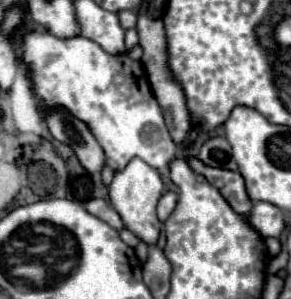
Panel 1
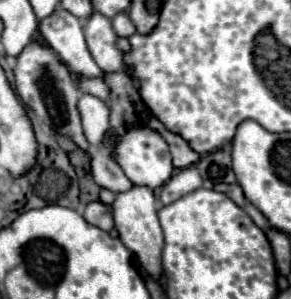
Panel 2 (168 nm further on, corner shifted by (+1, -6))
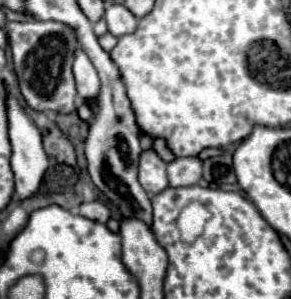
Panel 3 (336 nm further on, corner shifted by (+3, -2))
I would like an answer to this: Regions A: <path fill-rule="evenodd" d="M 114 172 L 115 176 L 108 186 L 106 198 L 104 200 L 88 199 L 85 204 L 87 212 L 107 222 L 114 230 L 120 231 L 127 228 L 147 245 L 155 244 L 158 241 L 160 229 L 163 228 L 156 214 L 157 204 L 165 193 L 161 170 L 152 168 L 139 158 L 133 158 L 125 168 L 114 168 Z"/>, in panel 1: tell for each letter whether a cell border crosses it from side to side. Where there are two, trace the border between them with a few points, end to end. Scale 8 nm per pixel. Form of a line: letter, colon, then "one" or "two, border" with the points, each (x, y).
A: two, border (106, 197), (116, 212), (125, 227)

